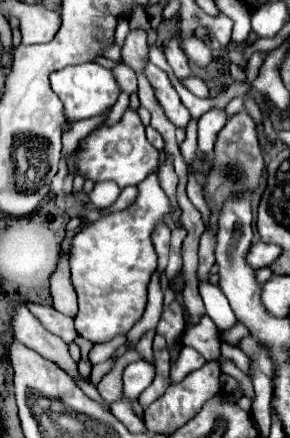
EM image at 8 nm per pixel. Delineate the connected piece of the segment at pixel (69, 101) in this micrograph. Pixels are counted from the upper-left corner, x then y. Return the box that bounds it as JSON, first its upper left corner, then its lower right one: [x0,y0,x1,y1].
[50,63,120,123]

